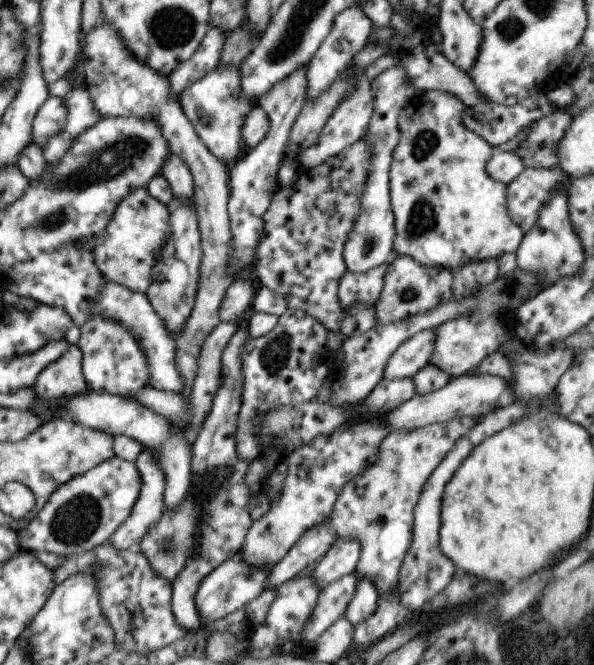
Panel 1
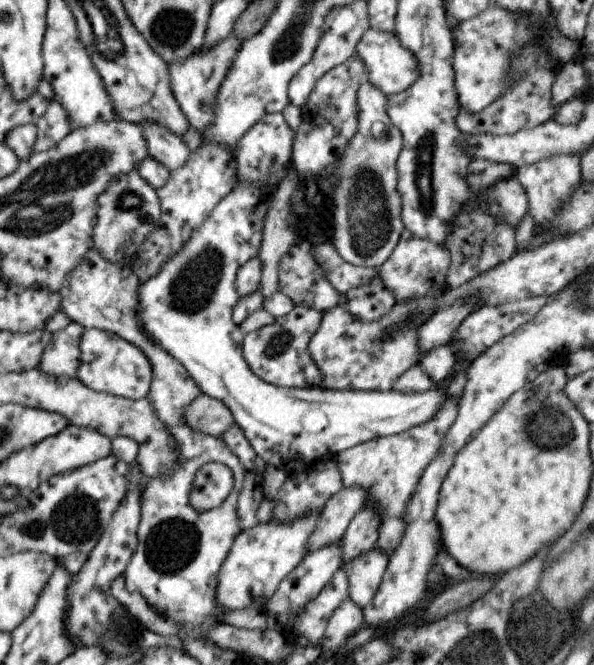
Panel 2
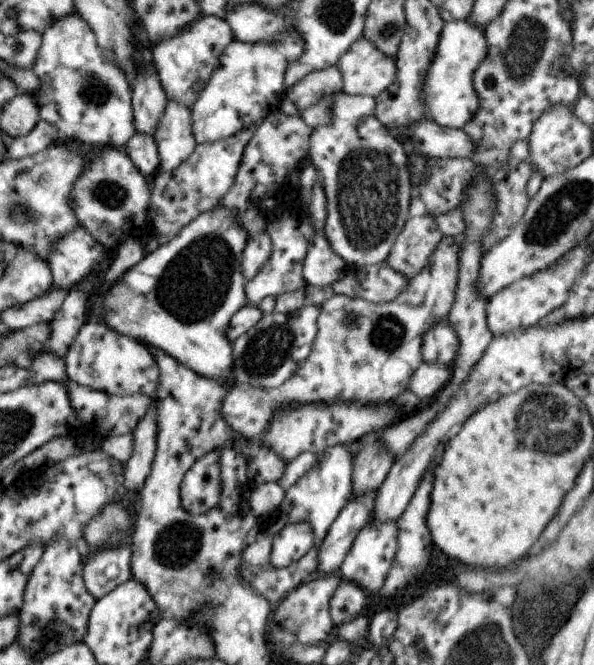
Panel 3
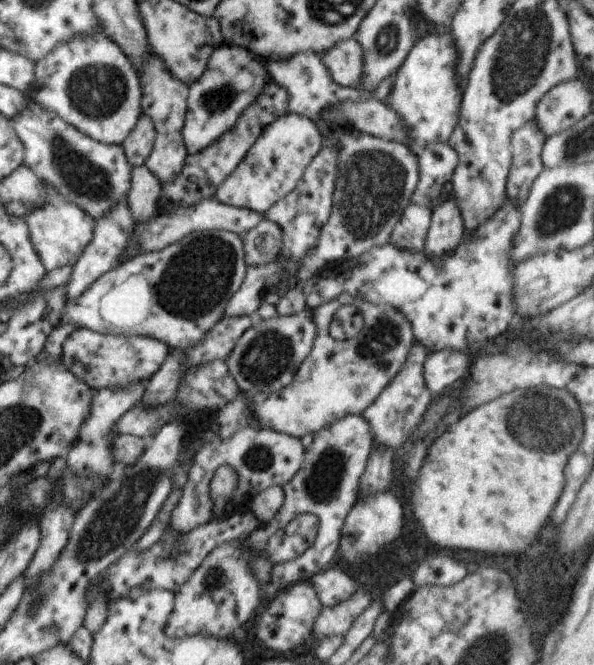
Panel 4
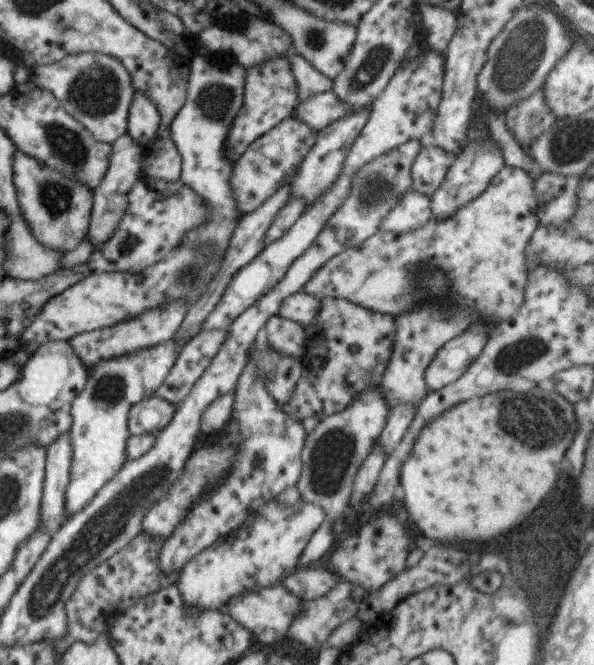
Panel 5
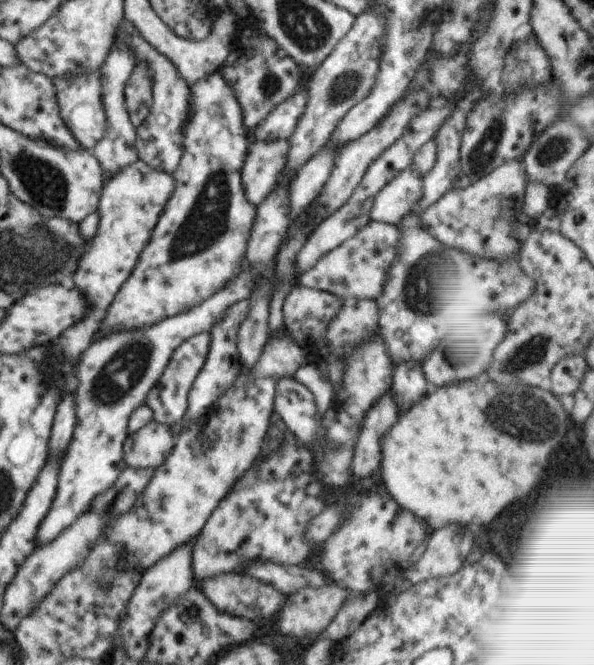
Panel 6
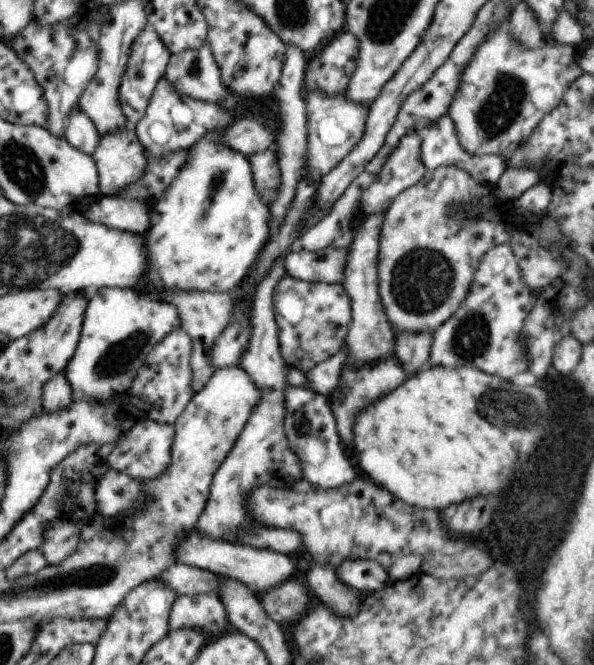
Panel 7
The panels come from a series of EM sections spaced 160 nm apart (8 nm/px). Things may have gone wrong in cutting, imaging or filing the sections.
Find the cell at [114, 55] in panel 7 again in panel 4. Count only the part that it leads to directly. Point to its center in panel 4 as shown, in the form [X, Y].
[111, 234]

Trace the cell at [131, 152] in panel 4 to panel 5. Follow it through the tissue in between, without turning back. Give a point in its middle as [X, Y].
[143, 121]

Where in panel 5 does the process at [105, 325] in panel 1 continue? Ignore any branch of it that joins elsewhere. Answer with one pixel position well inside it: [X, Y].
[158, 327]

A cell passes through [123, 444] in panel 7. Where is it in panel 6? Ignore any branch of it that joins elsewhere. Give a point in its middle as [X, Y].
[150, 446]

